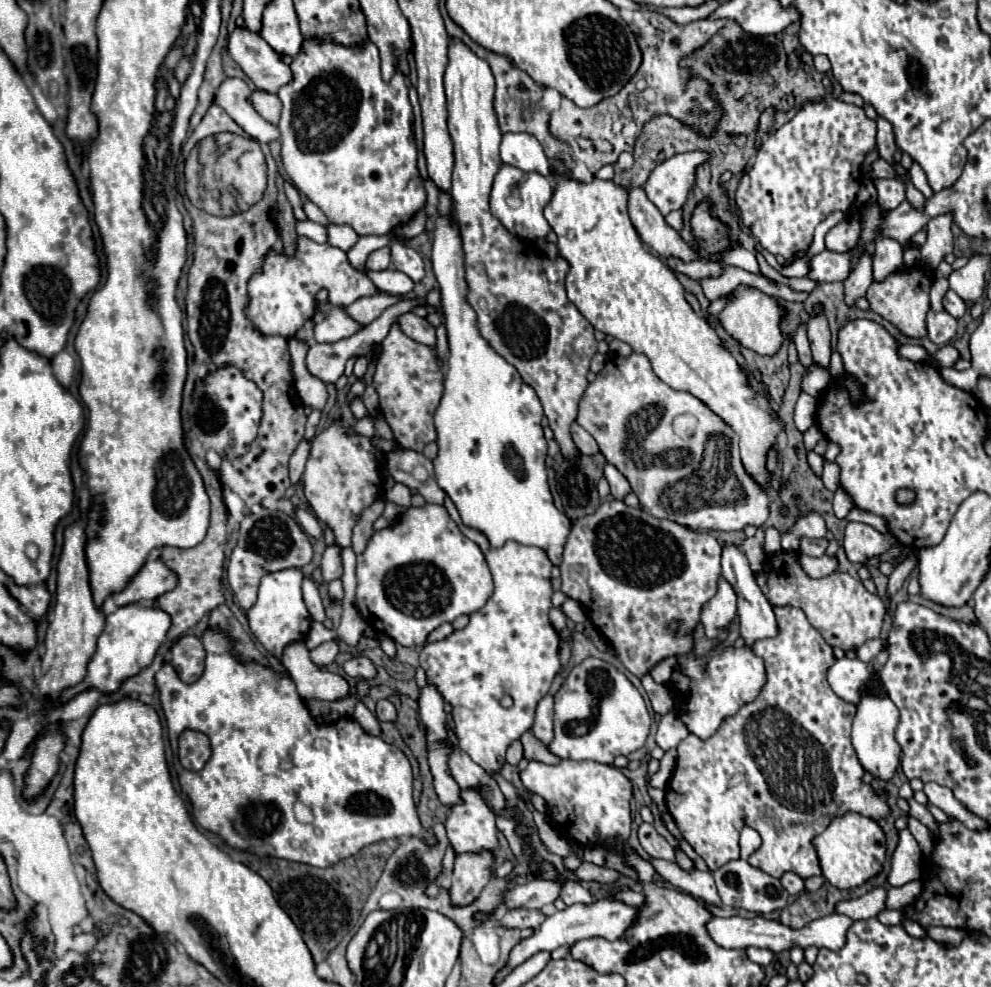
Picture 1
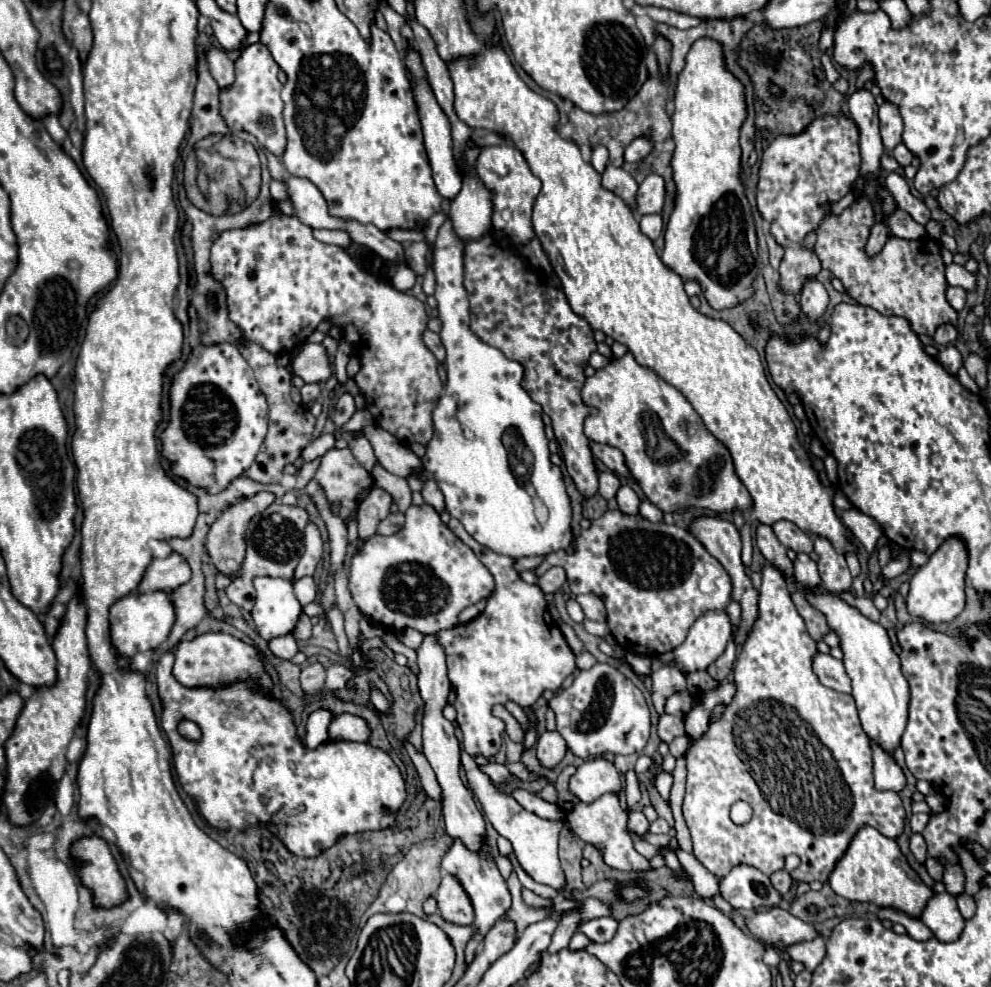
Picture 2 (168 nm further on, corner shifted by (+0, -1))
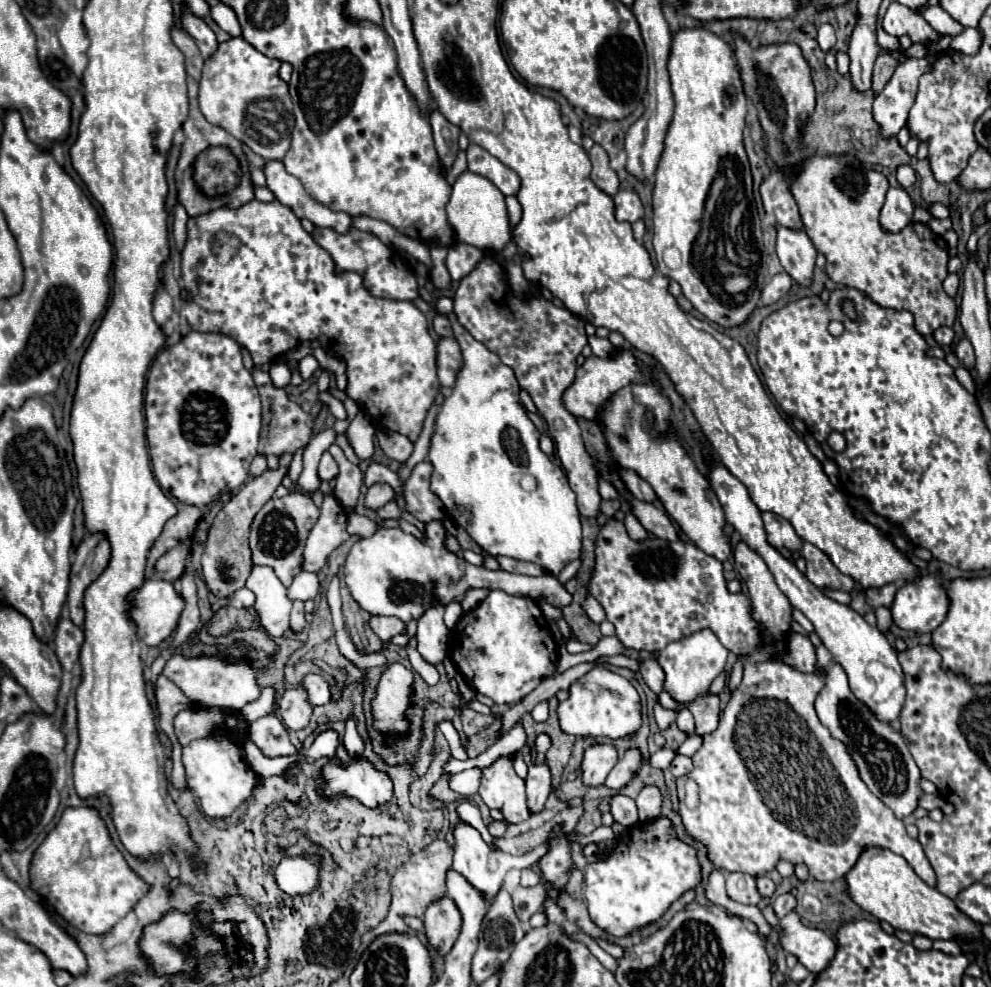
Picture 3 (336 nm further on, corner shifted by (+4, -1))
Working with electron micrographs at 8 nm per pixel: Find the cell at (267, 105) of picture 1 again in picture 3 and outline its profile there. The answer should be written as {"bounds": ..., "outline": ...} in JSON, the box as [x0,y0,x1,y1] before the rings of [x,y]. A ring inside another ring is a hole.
{"bounds":[199,37,295,161],"outline":[[[231,37],[219,43],[215,55],[205,59],[199,105],[203,115],[227,129],[253,153],[261,155],[265,161],[283,159],[291,145],[291,131],[295,127],[293,101],[287,83],[279,77],[279,59],[271,59],[251,47],[243,37]]]}

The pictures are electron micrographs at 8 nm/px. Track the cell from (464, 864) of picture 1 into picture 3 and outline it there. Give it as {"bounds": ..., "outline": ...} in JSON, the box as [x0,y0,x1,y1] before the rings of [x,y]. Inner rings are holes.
{"bounds":[423,897,461,955],"outline":[[[449,897],[431,903],[425,911],[423,923],[429,945],[435,947],[439,955],[447,955],[461,931],[461,915],[455,903]]]}

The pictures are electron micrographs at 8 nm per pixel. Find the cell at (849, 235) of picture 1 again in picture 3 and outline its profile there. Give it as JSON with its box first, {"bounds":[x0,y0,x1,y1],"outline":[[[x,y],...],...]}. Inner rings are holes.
{"bounds":[731,33,957,335],"outline":[[[739,33],[731,37],[745,97],[751,99],[757,109],[767,139],[767,155],[773,169],[781,173],[795,169],[789,191],[799,205],[799,215],[809,239],[815,249],[827,257],[827,275],[835,283],[863,291],[881,307],[911,311],[915,329],[921,335],[931,335],[943,325],[951,327],[957,317],[957,305],[943,291],[949,261],[945,239],[933,233],[927,223],[909,223],[899,233],[883,231],[879,211],[889,189],[887,177],[879,171],[865,169],[853,155],[819,155],[803,149],[801,135],[815,109],[815,87],[809,63],[799,45],[753,47]]]}

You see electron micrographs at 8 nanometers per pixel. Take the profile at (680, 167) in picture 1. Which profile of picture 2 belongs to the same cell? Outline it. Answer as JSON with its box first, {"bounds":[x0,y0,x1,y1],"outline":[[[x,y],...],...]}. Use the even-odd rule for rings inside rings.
{"bounds":[637,173,665,213],"outline":[[[651,173],[643,179],[637,191],[637,213],[661,213],[665,205],[665,181],[661,175]]]}

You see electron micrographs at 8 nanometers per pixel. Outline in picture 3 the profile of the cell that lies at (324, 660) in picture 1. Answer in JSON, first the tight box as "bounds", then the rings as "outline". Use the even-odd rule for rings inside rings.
{"bounds":[279,685,313,731],"outline":[[[301,685],[287,689],[279,701],[279,715],[281,721],[285,723],[287,729],[291,731],[301,731],[309,725],[313,707],[307,701],[307,695]]]}

